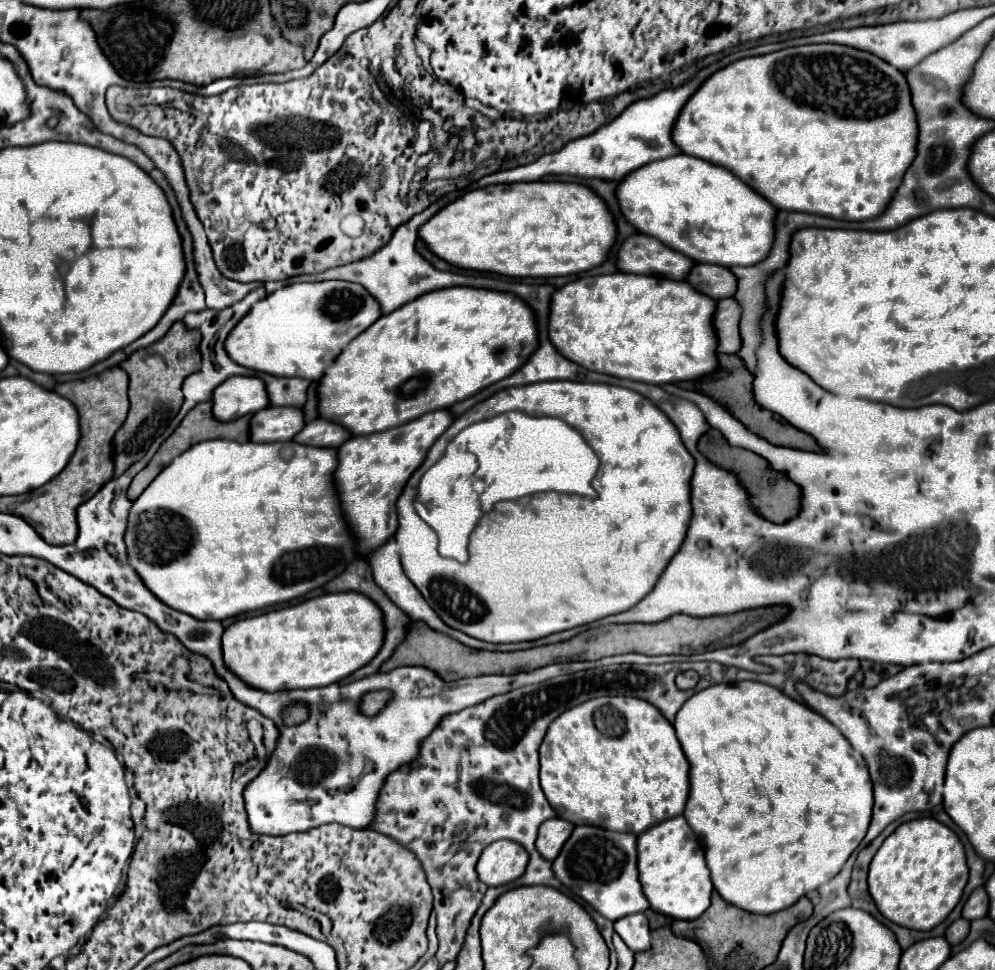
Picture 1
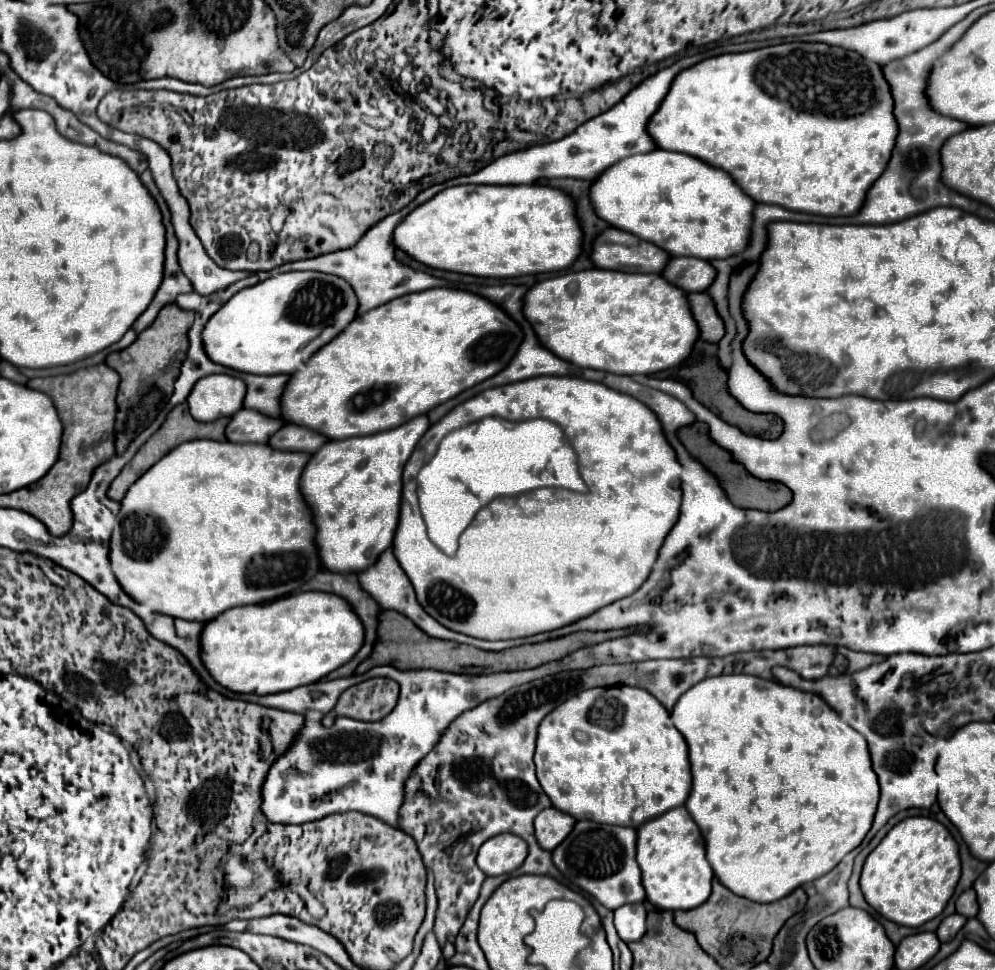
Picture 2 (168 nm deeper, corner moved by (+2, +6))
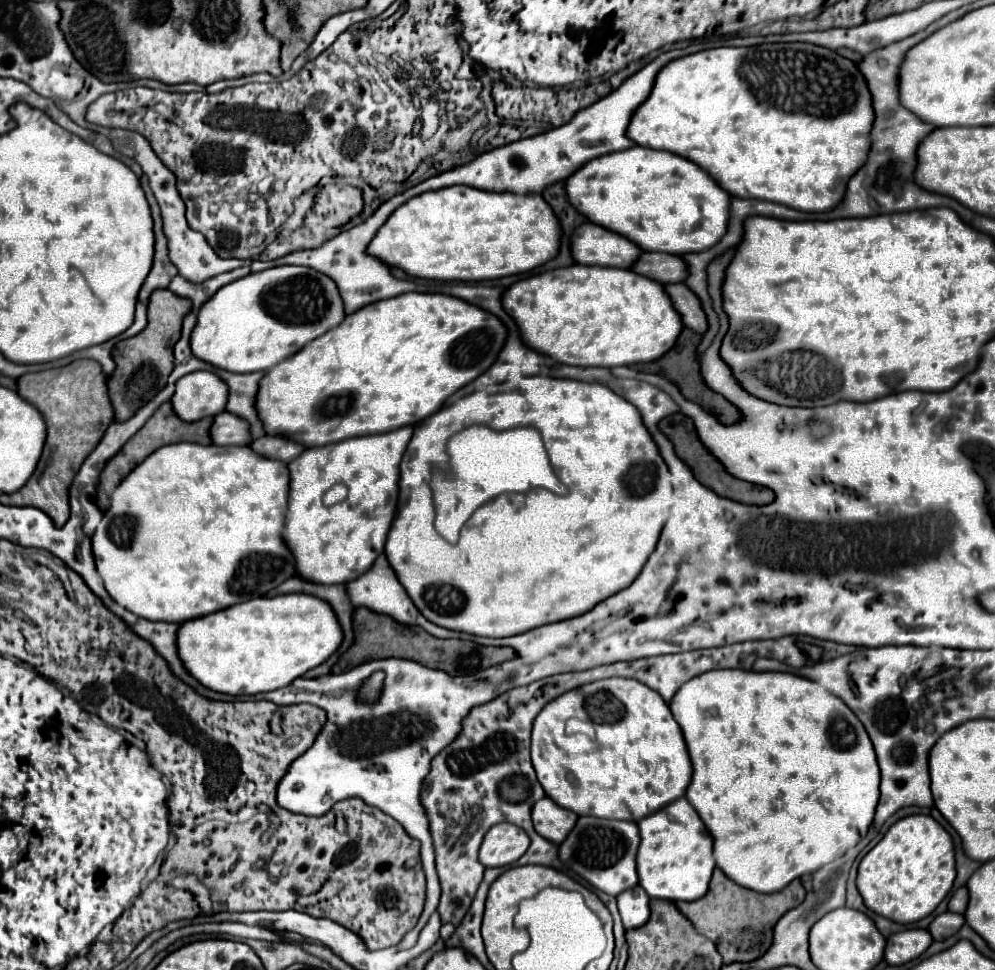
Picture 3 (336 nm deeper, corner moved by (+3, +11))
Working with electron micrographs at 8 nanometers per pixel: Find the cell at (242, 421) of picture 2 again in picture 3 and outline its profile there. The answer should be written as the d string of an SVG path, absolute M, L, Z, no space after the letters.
M227 411L219 413L213 419L213 425L209 429L213 445L229 447L229 445L245 445L245 439L249 439L249 431L245 431L245 423L241 419L233 419Z

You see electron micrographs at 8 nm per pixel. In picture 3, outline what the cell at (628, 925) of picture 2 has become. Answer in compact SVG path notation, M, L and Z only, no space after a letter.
M635 885L629 891L617 895L619 913L625 929L635 929L647 923L649 919L649 895L641 885Z

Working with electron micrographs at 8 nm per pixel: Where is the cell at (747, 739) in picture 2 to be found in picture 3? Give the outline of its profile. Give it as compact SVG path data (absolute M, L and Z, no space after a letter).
M713 669L685 683L685 687L681 687L681 691L677 691L677 695L671 699L669 707L671 707L671 713L675 715L675 721L679 723L683 731L691 763L693 763L693 781L685 797L695 807L695 811L701 815L703 823L713 835L713 843L715 843L713 857L715 857L717 867L737 885L753 889L757 893L781 891L793 879L805 873L815 873L823 865L835 861L847 849L853 849L867 835L869 825L875 815L877 801L879 801L879 765L875 759L875 751L857 715L835 693L831 693L823 685L788 672L758 672L743 671L743 669L717 669L715 671Z

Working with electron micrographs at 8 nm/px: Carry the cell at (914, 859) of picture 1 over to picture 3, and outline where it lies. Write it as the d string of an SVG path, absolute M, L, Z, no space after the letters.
M909 815L899 819L885 837L861 859L857 889L877 915L895 923L913 923L929 913L947 897L955 881L955 851L951 835L929 815Z

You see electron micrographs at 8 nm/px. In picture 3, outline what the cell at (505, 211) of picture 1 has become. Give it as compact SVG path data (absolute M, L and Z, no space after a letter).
M453 185L431 193L421 193L397 207L369 243L367 253L417 279L485 281L519 275L547 263L559 251L559 237L559 221L541 195L489 193L465 185Z

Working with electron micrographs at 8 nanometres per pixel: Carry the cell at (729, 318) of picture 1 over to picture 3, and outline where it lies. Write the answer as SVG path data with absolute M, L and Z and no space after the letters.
M683 283L663 285L663 289L669 295L675 311L681 315L683 325L695 333L703 333L707 329L707 319L705 319L705 313L701 309L697 295Z

